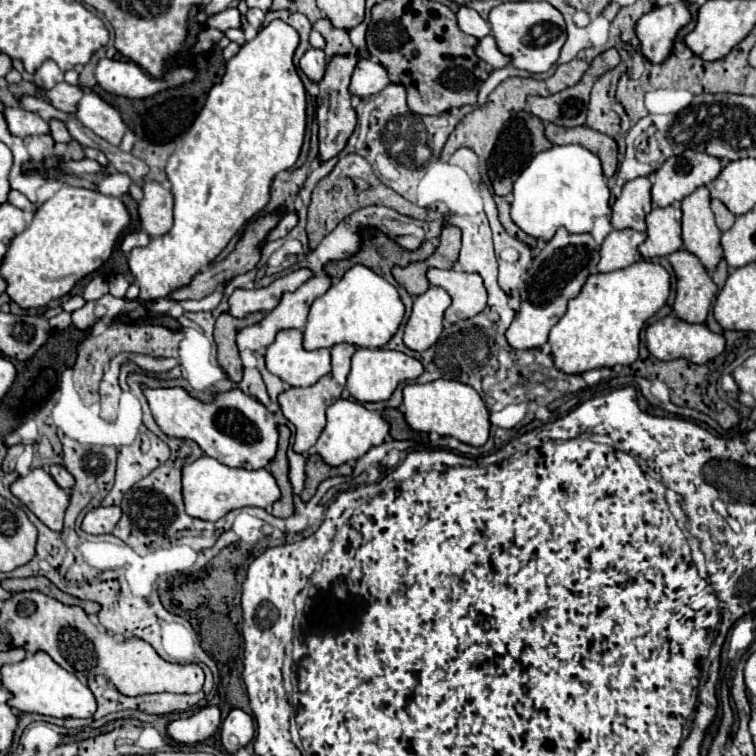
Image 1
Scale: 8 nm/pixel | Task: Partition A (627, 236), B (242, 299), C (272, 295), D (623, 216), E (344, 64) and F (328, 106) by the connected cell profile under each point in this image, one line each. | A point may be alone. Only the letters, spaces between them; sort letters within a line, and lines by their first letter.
A
B C
D
E F

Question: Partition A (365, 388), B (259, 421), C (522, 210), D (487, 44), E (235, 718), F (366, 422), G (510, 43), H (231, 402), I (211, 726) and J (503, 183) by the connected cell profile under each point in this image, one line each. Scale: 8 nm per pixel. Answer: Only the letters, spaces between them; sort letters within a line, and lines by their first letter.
A
B H
C
D
E
F
G
I
J

